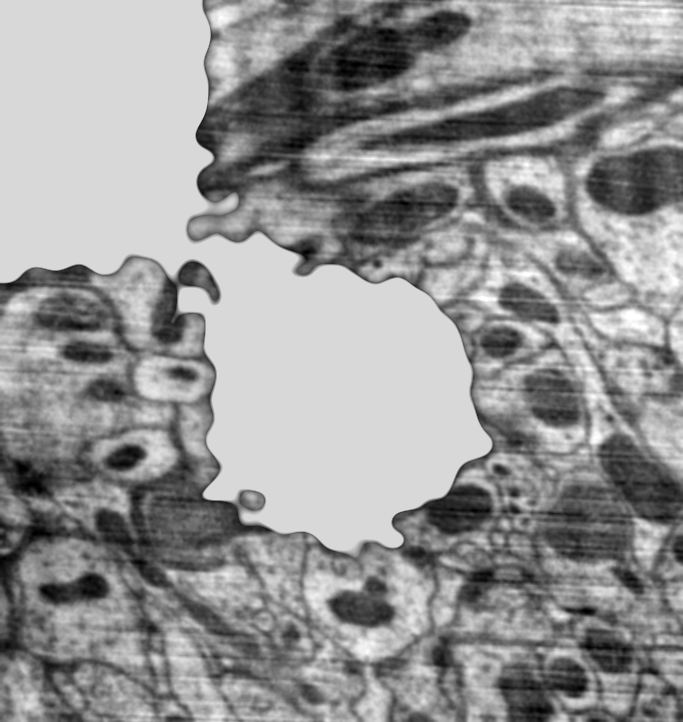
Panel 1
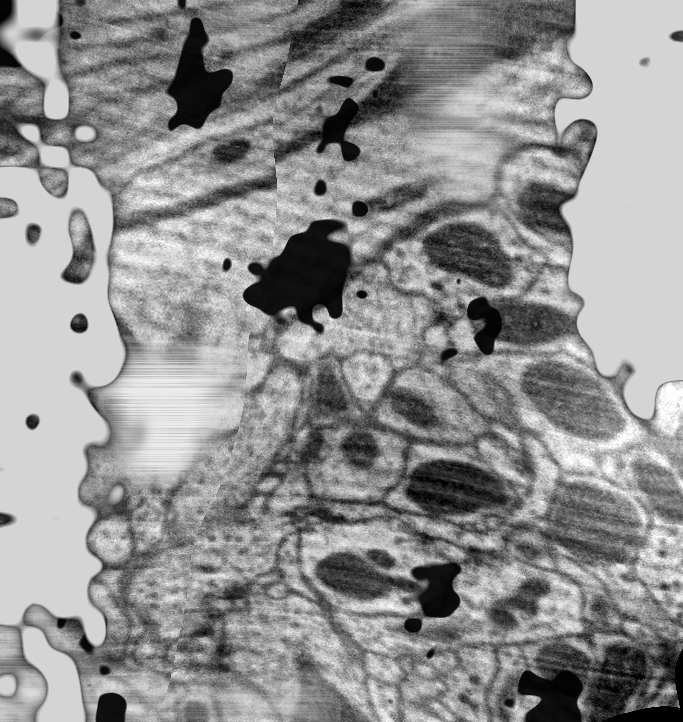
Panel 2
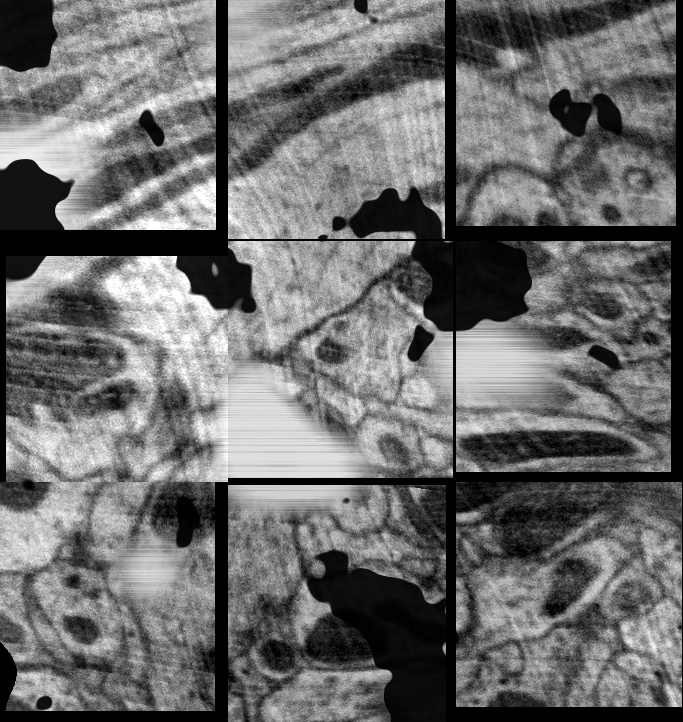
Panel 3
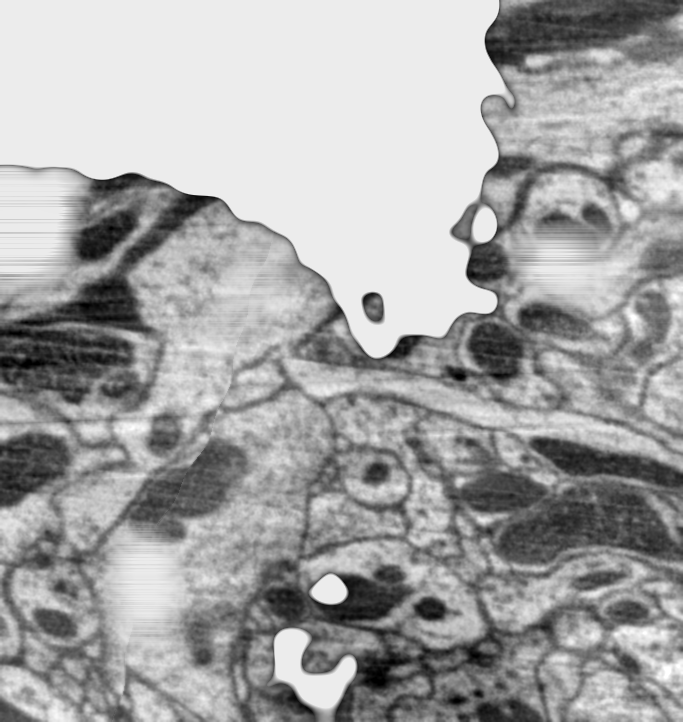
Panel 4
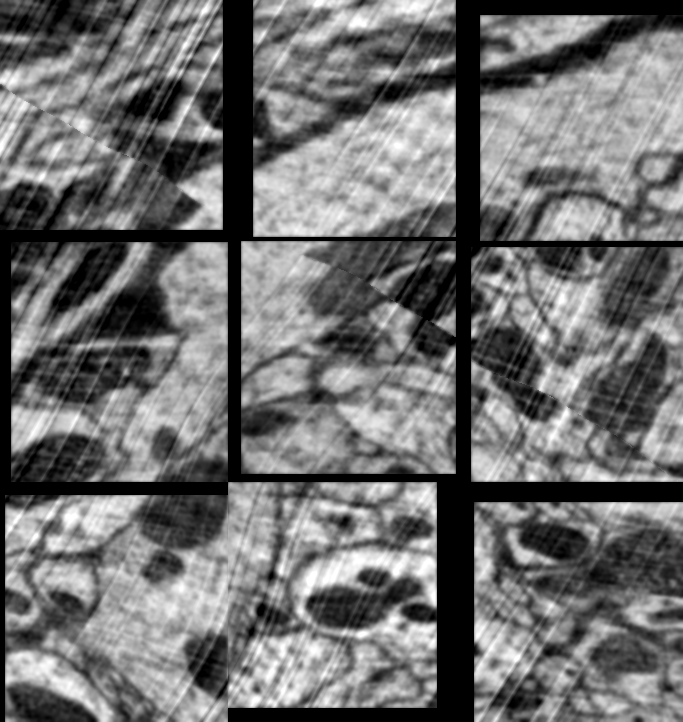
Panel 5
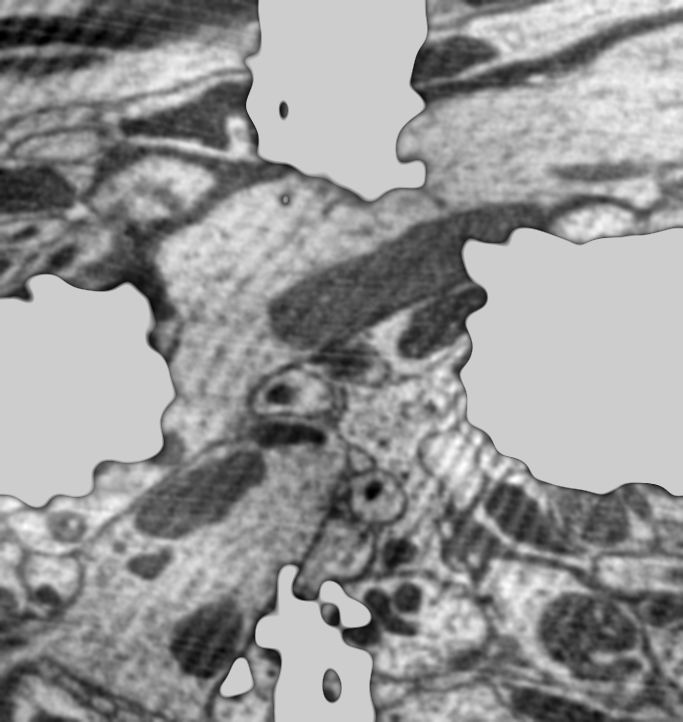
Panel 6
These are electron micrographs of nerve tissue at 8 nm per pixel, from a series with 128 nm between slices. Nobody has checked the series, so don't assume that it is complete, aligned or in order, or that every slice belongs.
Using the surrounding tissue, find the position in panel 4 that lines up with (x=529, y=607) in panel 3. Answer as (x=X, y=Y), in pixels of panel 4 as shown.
(x=520, y=611)

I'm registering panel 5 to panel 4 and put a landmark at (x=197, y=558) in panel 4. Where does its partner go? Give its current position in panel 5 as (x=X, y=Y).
(x=202, y=590)

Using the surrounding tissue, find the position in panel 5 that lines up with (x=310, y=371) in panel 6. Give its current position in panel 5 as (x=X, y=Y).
(x=321, y=351)

